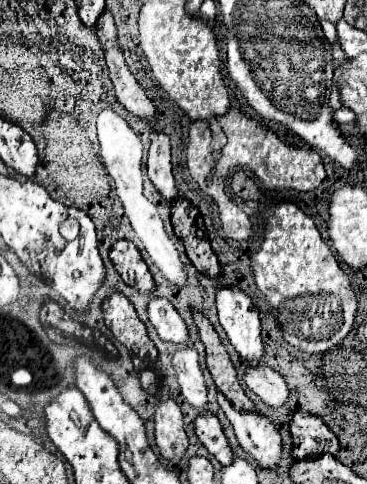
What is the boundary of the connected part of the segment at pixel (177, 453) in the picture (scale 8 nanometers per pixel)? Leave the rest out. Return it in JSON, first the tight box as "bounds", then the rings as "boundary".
{"bounds":[155,397,189,463],"boundary":[[[159,397],[155,407],[155,441],[161,455],[175,463],[181,461],[189,447],[183,413],[179,405],[169,397]]]}

